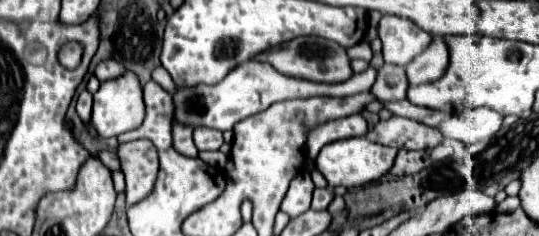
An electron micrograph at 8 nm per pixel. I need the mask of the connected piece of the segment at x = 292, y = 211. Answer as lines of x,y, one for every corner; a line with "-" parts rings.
302,172
302,178
294,178
290,182
290,190
286,192
286,198
282,200
280,210
288,216
298,216
300,212
306,212
310,208
314,184
310,180
310,172

